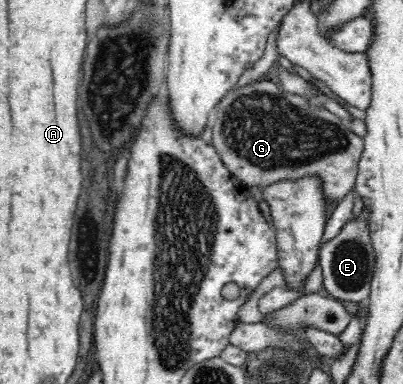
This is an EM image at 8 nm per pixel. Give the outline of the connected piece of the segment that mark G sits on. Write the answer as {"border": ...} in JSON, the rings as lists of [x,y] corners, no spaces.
{"border":[[[269,77],[244,87],[235,87],[218,102],[213,143],[227,169],[247,186],[267,188],[276,182],[295,182],[311,177],[320,182],[324,204],[335,208],[353,191],[364,151],[363,139],[355,135],[342,118],[330,113],[324,106],[314,104],[304,95],[284,91],[278,82]]]}

